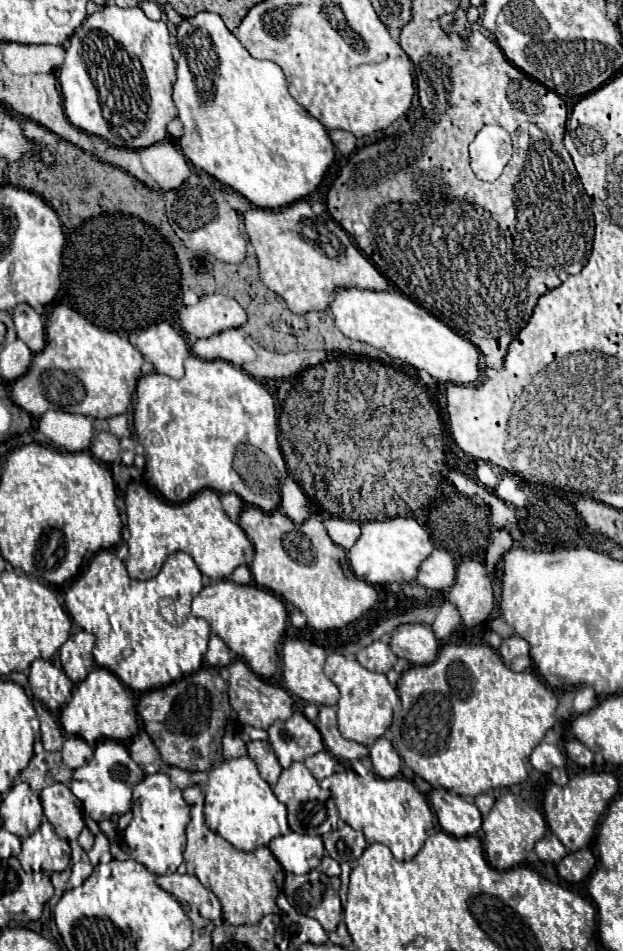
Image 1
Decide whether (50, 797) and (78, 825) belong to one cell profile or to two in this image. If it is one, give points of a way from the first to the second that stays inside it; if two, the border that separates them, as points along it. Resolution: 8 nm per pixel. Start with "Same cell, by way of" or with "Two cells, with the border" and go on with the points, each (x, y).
Same cell, by way of (54, 800), (69, 813)

